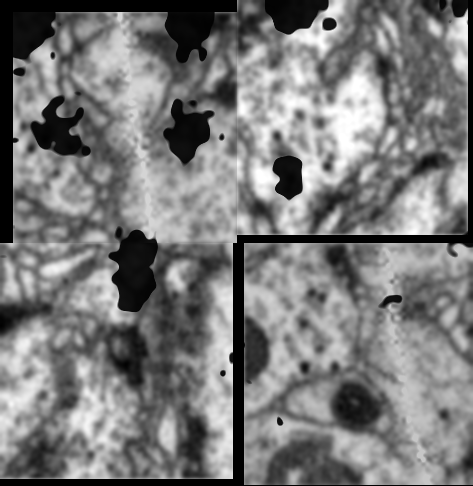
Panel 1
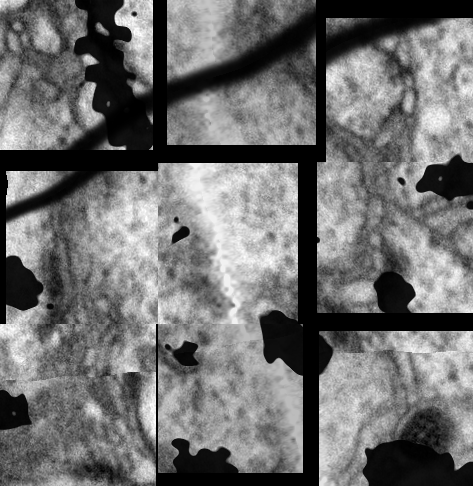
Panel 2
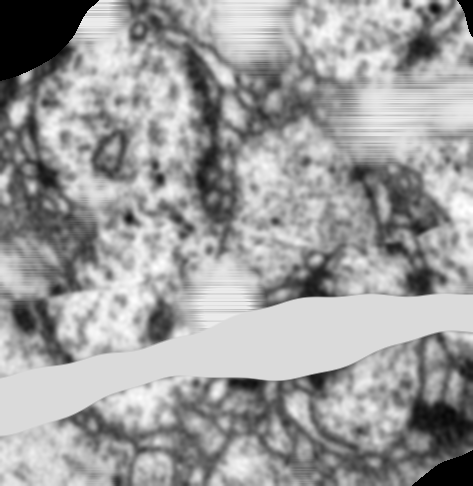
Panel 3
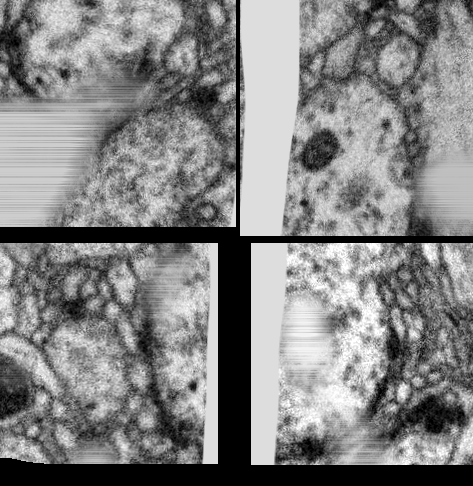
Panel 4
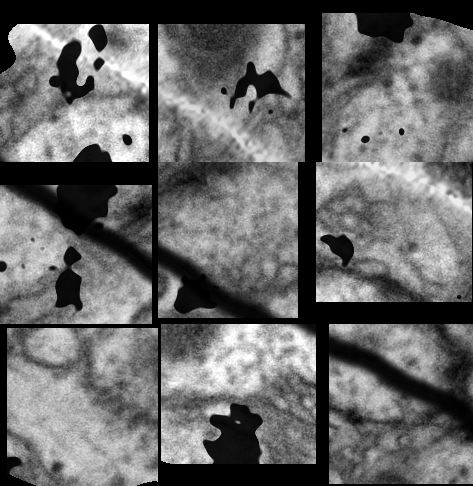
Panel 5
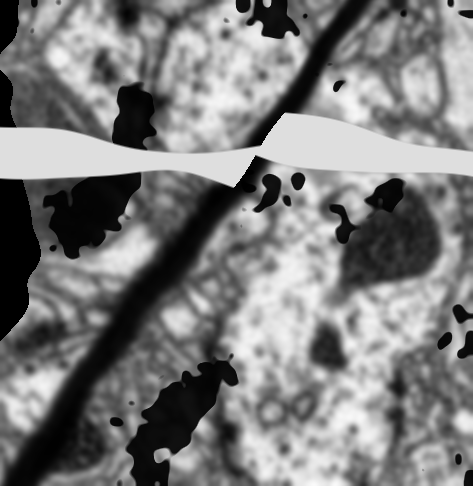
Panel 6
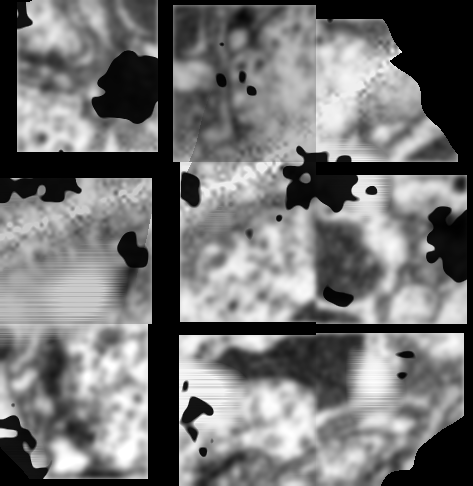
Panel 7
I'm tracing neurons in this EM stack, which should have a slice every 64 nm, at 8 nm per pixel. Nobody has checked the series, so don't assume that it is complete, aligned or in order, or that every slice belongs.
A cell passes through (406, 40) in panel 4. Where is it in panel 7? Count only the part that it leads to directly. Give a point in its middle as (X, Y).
(411, 306)

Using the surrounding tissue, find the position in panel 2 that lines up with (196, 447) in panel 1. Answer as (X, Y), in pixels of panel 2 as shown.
(54, 281)

